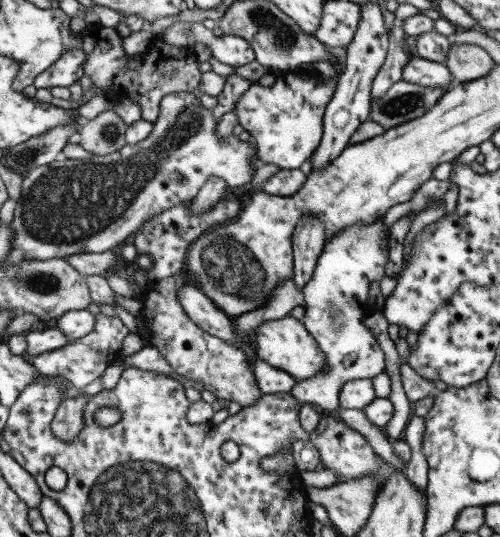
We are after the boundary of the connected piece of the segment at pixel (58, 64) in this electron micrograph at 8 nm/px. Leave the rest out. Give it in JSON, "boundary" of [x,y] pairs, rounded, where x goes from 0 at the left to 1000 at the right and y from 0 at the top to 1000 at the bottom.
{"boundary":[[[138,89],[92,130],[68,143],[68,164],[100,166],[104,160],[144,160],[166,140],[164,121],[170,101],[154,89]]]}

